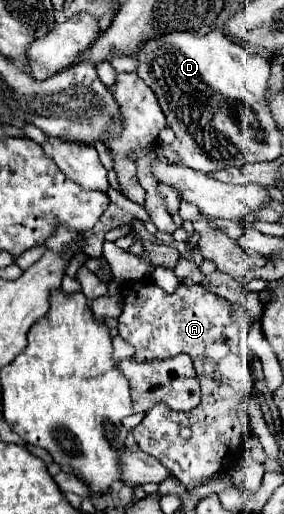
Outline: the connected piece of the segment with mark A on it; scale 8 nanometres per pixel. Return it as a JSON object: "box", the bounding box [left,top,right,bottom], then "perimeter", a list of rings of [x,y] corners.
{"box":[119,281,255,489],"perimeter":[[[143,281],[143,283],[129,283],[121,287],[123,297],[123,313],[119,317],[119,335],[135,347],[133,359],[139,363],[159,361],[167,357],[175,357],[179,353],[187,353],[193,359],[197,379],[201,383],[201,403],[191,411],[171,411],[165,403],[155,403],[147,413],[145,419],[133,429],[133,439],[137,445],[161,461],[171,475],[175,475],[187,489],[207,483],[211,477],[231,465],[229,451],[243,451],[241,443],[251,435],[251,421],[249,413],[241,407],[243,401],[249,401],[255,393],[255,383],[249,368],[250,348],[248,343],[240,343],[240,328],[233,319],[233,311],[229,301],[217,297],[215,293],[205,291],[201,285],[179,285],[173,295],[167,295],[161,287]]]}

